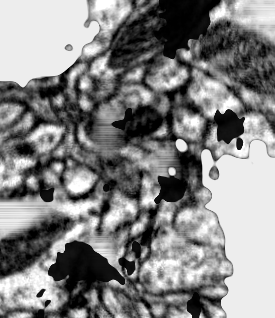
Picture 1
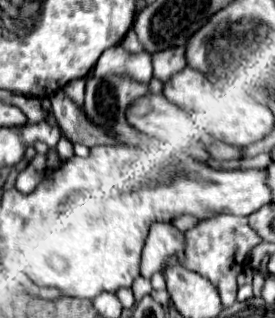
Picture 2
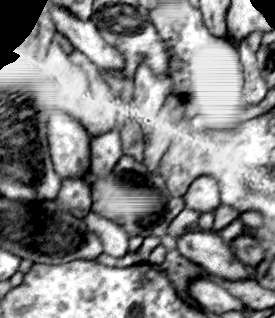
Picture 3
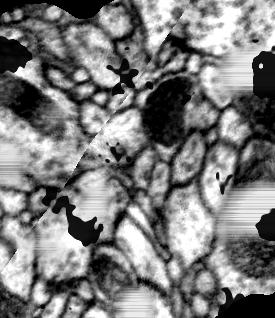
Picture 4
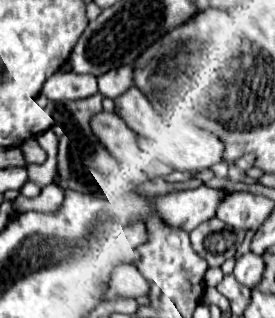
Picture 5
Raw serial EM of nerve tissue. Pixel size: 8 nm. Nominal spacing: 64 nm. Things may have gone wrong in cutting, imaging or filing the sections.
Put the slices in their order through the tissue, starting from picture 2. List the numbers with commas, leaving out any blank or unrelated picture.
2, 5, 4, 3, 1

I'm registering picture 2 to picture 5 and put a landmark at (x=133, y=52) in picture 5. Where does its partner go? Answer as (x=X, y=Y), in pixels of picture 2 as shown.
(x=189, y=34)

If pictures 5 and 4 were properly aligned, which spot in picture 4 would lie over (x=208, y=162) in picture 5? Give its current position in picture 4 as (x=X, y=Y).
(x=182, y=244)

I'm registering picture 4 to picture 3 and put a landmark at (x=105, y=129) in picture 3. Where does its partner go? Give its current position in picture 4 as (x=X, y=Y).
(x=179, y=195)

